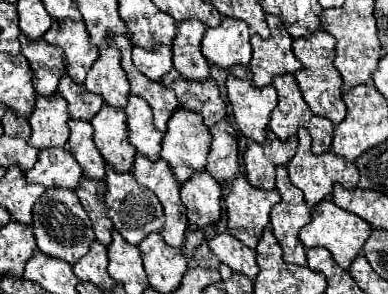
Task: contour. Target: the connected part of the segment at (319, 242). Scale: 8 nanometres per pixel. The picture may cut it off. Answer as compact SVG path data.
M324 199L322 203L318 203L316 207L310 209L312 211L312 221L300 231L300 241L306 249L312 249L312 247L326 247L334 261L342 267L342 269L350 269L352 261L358 257L358 253L362 251L368 235L372 233L372 227L370 223L366 223L364 219L360 219L358 215L354 213L348 213L344 209L340 209L334 201L330 199Z

